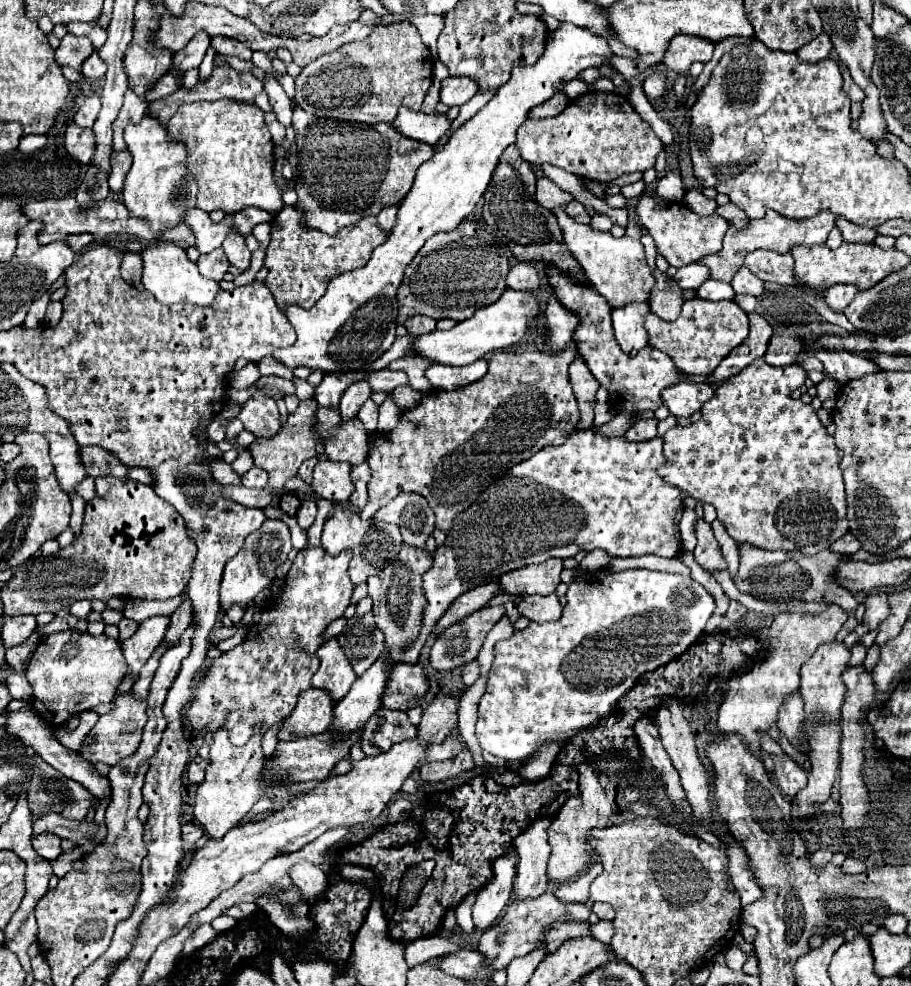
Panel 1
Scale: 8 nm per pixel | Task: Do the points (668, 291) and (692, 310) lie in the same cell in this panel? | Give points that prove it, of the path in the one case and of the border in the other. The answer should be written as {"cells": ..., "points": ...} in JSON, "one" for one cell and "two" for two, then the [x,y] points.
{"cells":"two","points":[[650,312],[667,321],[675,320],[680,315],[683,303],[696,296]]}

